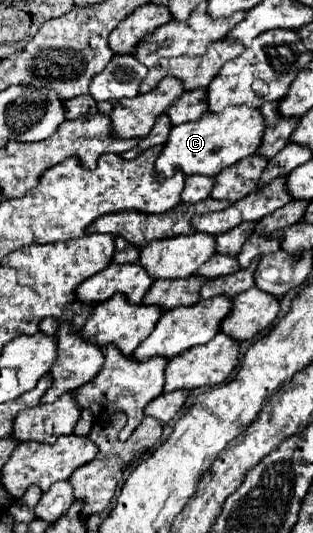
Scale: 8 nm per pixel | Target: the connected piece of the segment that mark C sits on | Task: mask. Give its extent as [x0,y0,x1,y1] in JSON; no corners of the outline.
[155,107,265,179]

